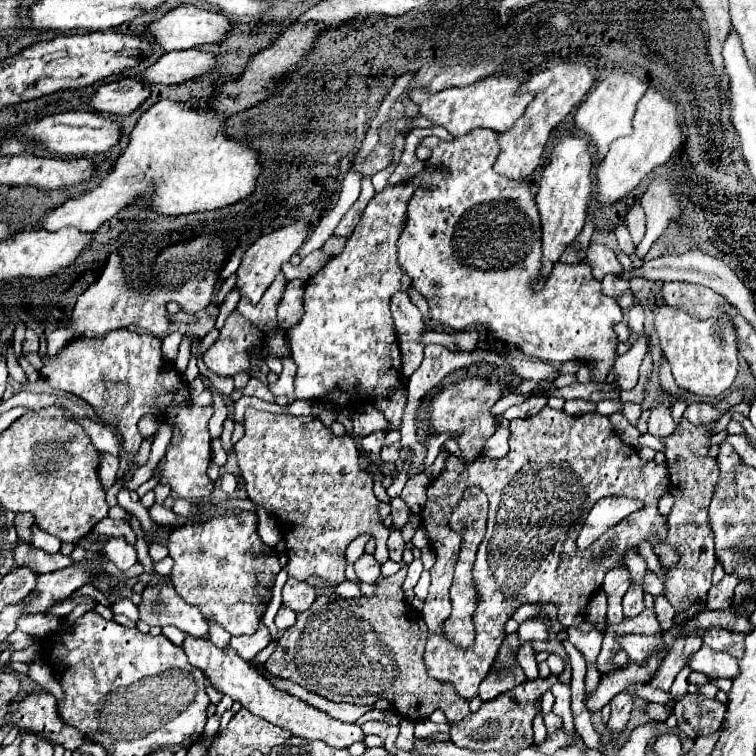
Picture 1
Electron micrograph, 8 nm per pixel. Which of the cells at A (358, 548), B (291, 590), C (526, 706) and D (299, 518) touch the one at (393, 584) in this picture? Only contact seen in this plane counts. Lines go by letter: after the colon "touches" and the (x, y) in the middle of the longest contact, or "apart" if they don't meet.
A: apart
B: touches (309, 607)
C: touches (460, 720)
D: touches (328, 597)

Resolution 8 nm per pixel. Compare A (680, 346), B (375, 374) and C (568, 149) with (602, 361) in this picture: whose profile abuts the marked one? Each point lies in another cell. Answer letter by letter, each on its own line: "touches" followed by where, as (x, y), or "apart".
A: apart
B: touches (399, 237)
C: touches (541, 251)

